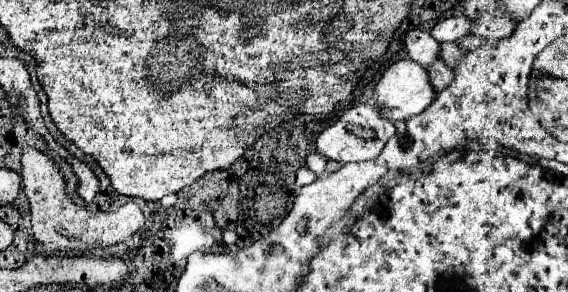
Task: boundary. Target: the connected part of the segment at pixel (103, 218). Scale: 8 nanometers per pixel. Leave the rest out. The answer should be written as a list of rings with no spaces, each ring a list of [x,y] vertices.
[[[25,147],[21,153],[21,177],[23,177],[23,191],[31,205],[31,222],[33,233],[37,241],[43,243],[49,251],[55,249],[77,249],[77,251],[91,251],[91,249],[105,249],[107,245],[121,243],[127,235],[133,235],[143,223],[145,217],[137,203],[129,201],[117,211],[91,211],[89,207],[79,207],[67,195],[65,187],[67,181],[59,171],[57,163],[49,159],[37,147]]]

